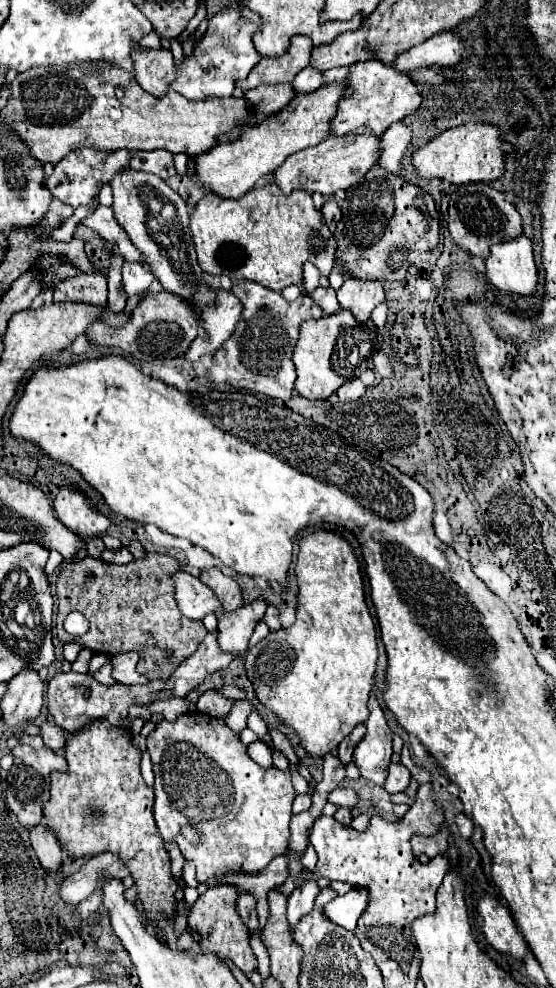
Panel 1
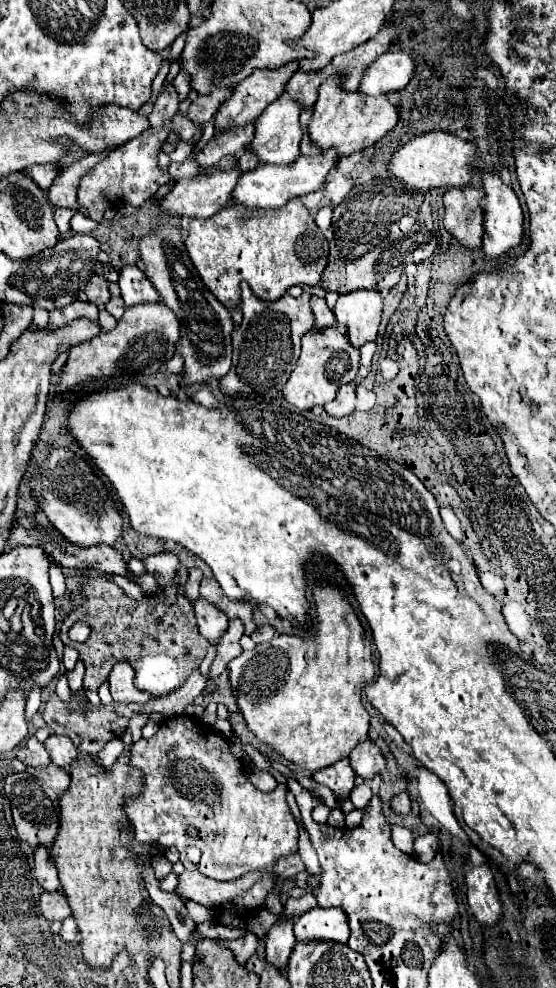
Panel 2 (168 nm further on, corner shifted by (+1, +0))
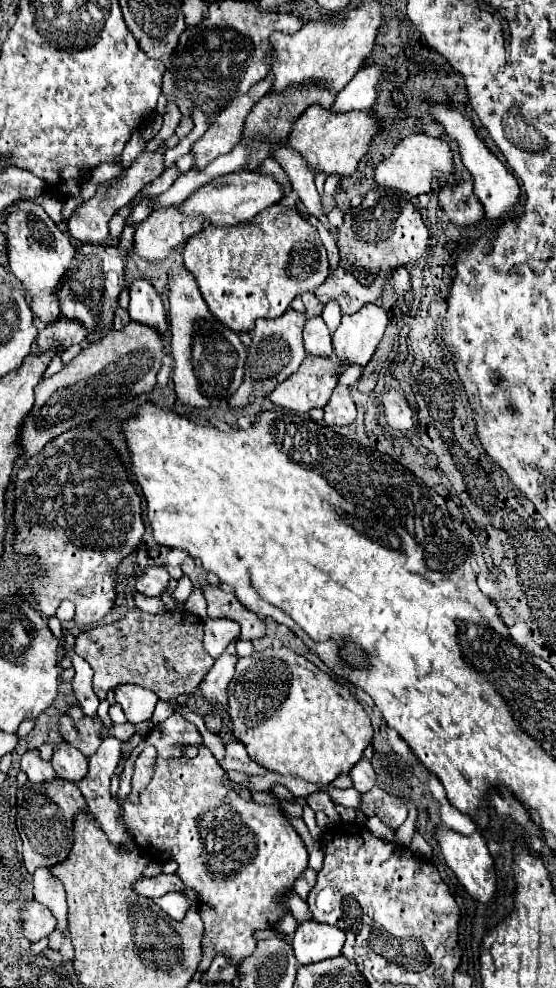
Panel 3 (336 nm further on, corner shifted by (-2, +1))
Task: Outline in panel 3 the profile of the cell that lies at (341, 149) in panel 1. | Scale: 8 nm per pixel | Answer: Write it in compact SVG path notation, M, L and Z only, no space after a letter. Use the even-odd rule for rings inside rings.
M243 169L231 175L213 179L211 183L203 185L199 191L193 191L181 203L181 213L209 219L215 225L237 225L237 223L251 221L255 215L259 215L269 205L279 203L283 197L285 197L285 187L273 175L263 175L259 171Z

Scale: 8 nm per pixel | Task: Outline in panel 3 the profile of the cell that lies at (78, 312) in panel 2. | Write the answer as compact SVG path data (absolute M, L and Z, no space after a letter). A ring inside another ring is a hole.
M57 319L55 323L47 325L39 331L39 351L45 351L55 345L55 341L61 345L61 351L65 351L71 343L81 343L87 337L87 329L75 321L75 319Z

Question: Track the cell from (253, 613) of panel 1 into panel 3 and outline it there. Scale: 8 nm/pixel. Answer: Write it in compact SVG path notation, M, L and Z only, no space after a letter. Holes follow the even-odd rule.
M235 641L229 643L229 647L223 651L219 659L215 659L215 665L209 669L205 679L201 681L199 689L209 701L217 701L221 705L227 705L227 683L231 681L235 673L237 653L235 653Z

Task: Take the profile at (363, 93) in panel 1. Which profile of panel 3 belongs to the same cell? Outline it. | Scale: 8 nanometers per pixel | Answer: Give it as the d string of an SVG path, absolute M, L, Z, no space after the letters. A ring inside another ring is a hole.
M311 105L307 111L295 121L293 131L289 133L289 143L295 147L309 163L311 169L325 171L327 175L337 173L341 177L351 175L359 161L367 155L373 137L379 133L383 119L371 111L345 111L335 113L333 109Z

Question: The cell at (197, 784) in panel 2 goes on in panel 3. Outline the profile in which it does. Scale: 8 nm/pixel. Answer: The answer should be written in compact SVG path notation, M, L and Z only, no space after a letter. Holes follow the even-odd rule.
M179 713L153 727L127 759L117 799L123 803L125 821L143 855L161 861L175 859L179 865L177 875L199 891L201 903L209 907L201 909L205 935L201 941L203 959L197 967L205 971L215 953L223 951L231 957L233 965L239 965L255 949L253 931L275 927L285 913L275 903L275 897L291 891L295 879L307 867L307 849L283 809L243 799L207 747L199 747L195 759L177 759L177 745L201 741L203 737L197 727ZM147 745L157 749L155 775L139 793L139 803L131 803L127 797L133 763Z

